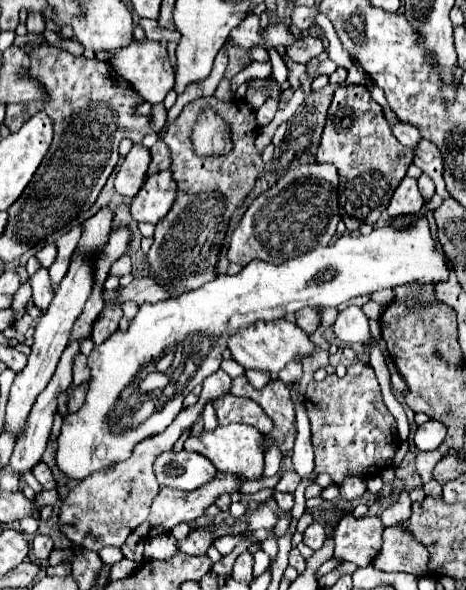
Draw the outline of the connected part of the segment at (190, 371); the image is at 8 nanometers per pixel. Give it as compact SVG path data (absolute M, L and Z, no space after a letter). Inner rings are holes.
M420 217L412 227L402 229L402 231L394 227L376 227L366 237L342 235L336 239L334 245L312 249L280 265L254 259L238 275L220 275L218 279L202 285L200 289L194 289L194 291L188 291L178 297L170 297L158 303L144 303L140 305L138 315L130 321L130 327L126 331L116 331L102 345L94 347L94 351L88 355L88 367L92 371L90 391L86 395L86 403L82 405L82 409L72 413L62 423L62 433L58 437L56 463L68 477L84 479L94 471L106 469L116 461L128 459L136 443L140 443L142 439L154 433L164 431L176 419L176 415L182 411L182 401L186 393L190 393L208 375L220 369L222 353L228 347L228 339L232 333L238 333L240 329L246 329L258 321L280 321L286 315L296 313L304 307L338 307L352 297L368 295L372 291L396 287L402 283L414 283L414 281L422 285L440 283L446 277L448 277L448 269L442 259L442 253L438 253L434 247L428 219ZM168 349L172 349L172 355L174 355L170 383L164 389L142 393L138 389L140 385L138 381L150 371L154 371L156 361L164 357Z

